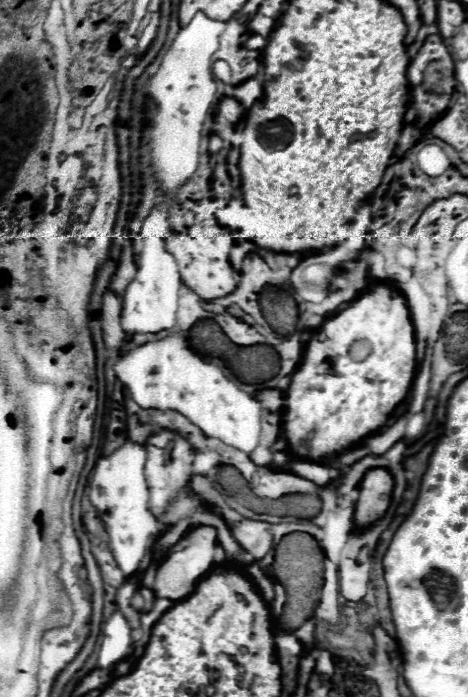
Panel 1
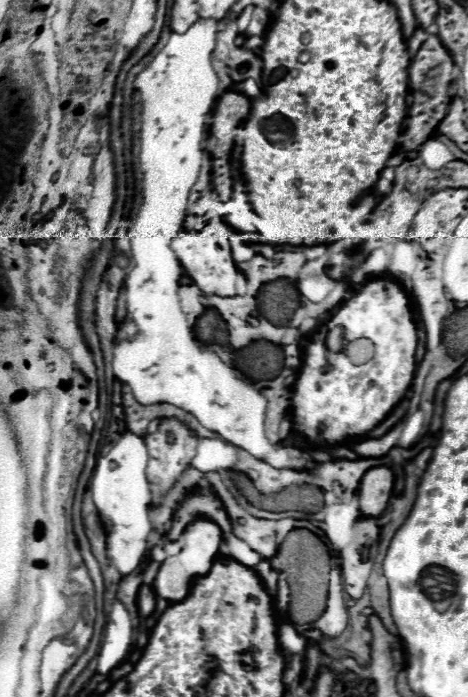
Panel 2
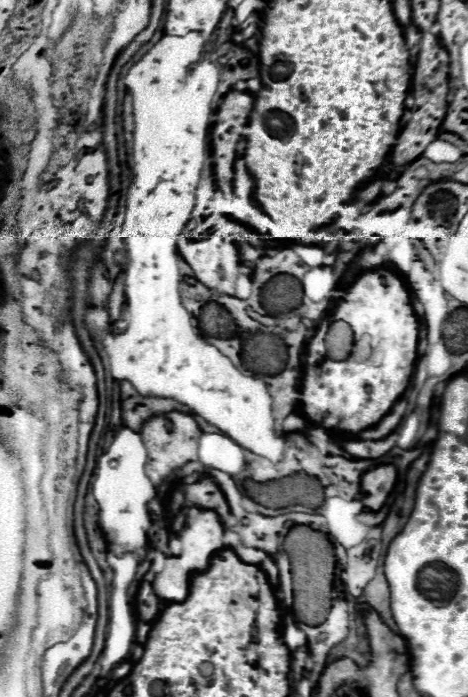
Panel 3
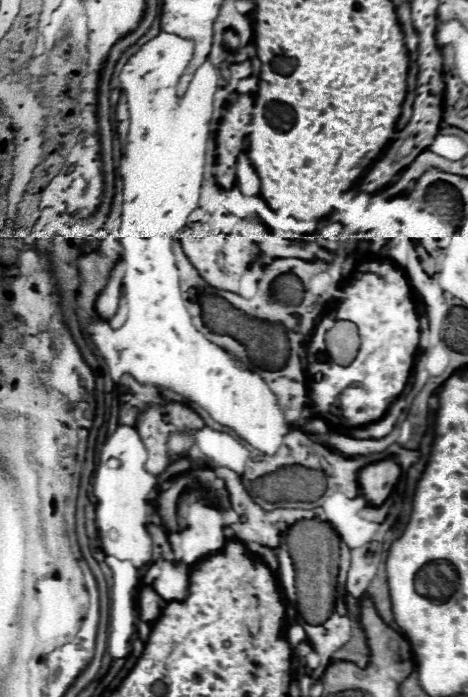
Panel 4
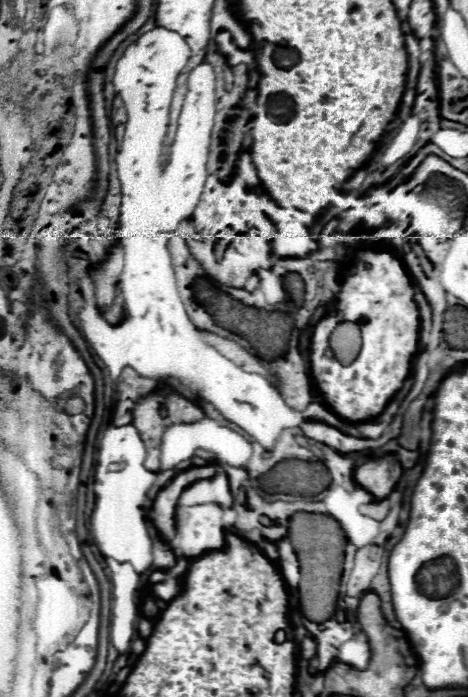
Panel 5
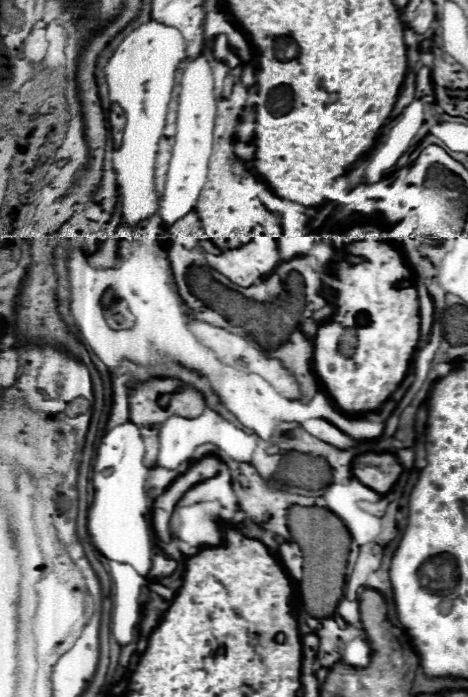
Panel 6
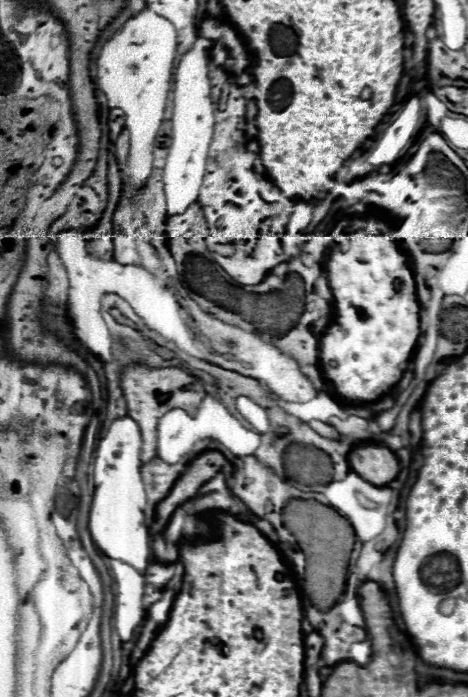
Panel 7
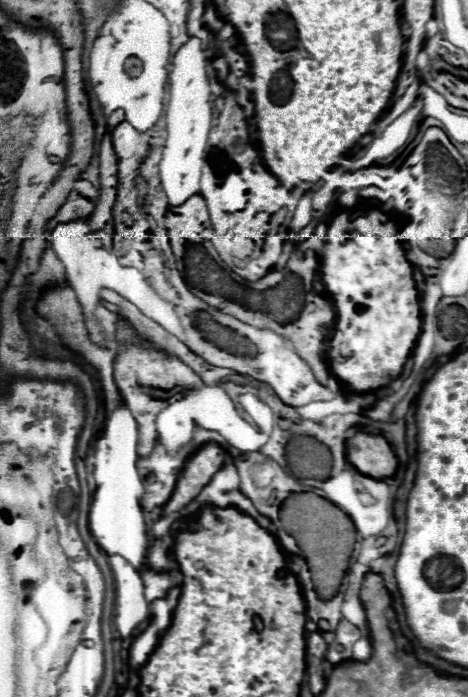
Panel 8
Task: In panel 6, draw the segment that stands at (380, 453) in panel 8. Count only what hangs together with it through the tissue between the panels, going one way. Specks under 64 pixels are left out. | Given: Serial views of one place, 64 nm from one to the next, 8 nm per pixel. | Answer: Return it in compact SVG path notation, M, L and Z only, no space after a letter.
M362 454L354 458L354 478L378 494L390 492L402 474L402 466L392 454Z

